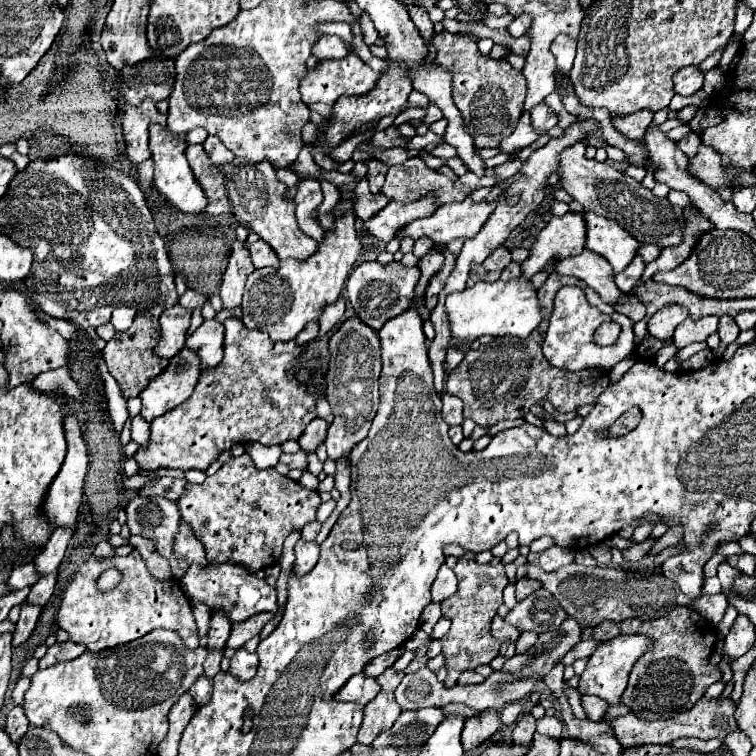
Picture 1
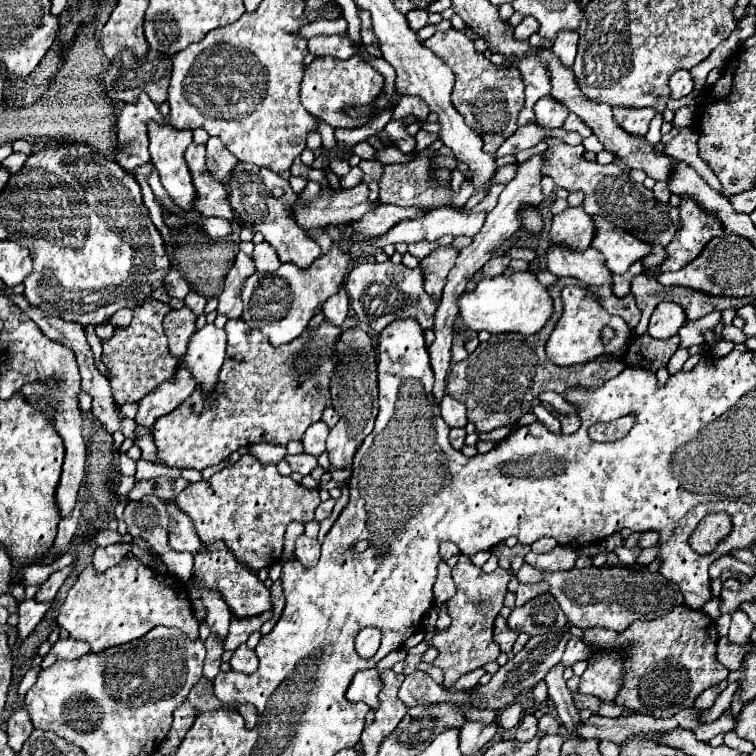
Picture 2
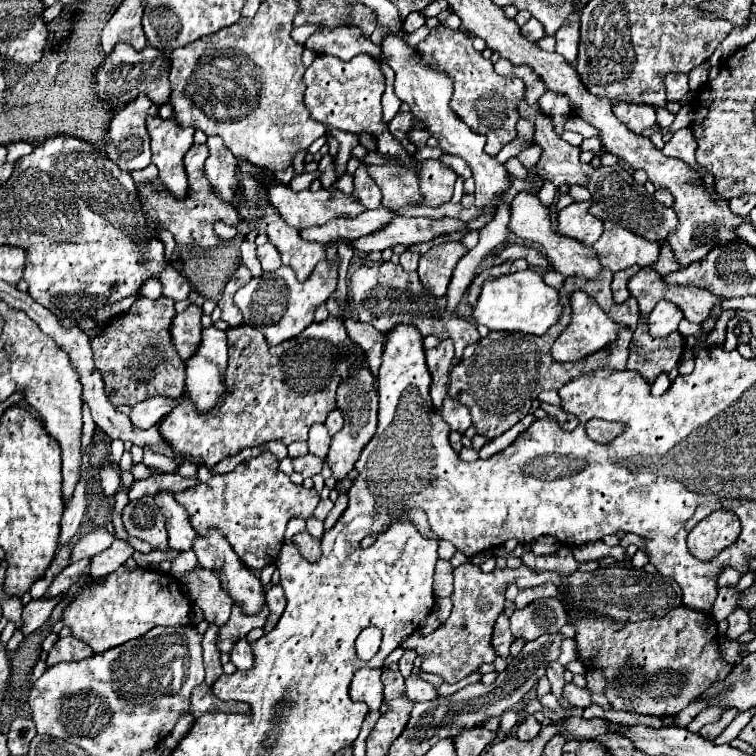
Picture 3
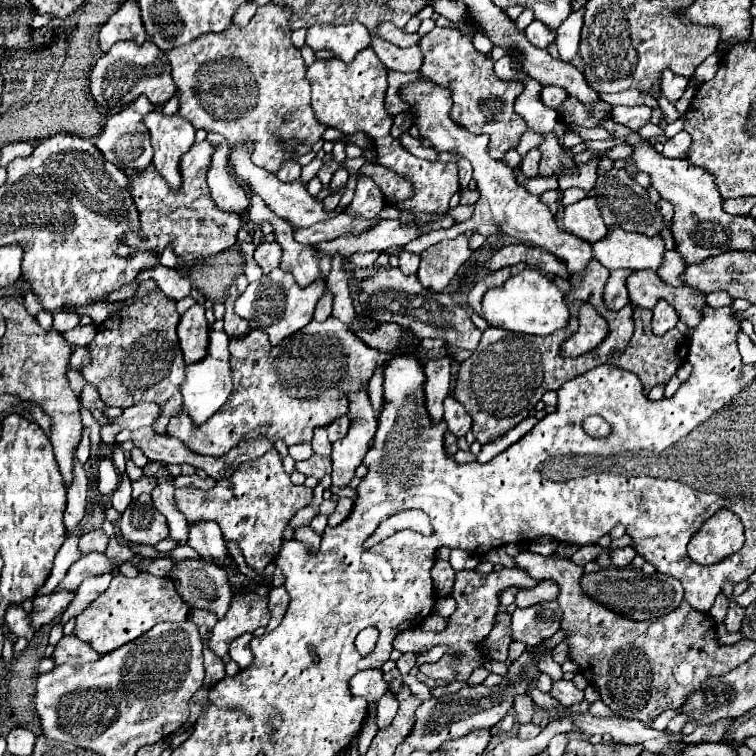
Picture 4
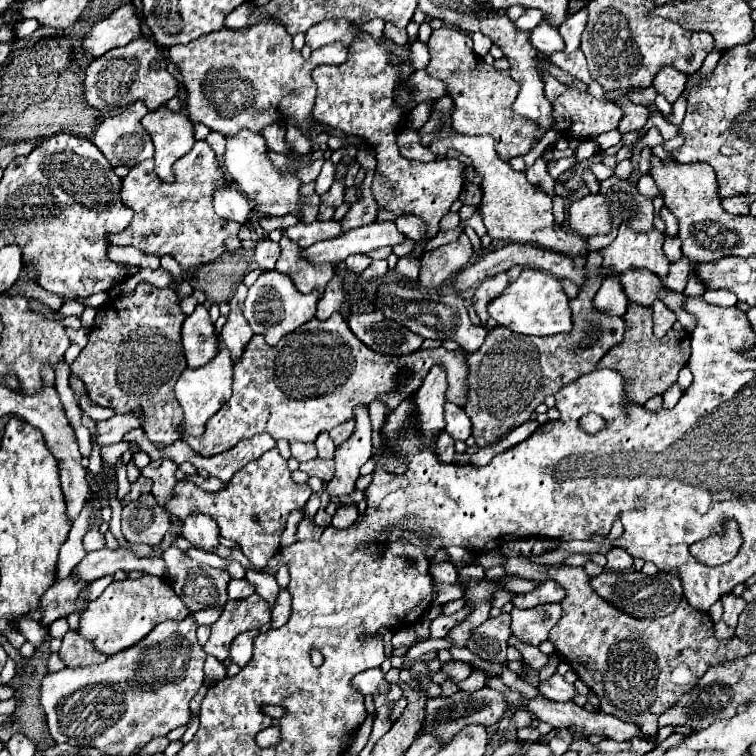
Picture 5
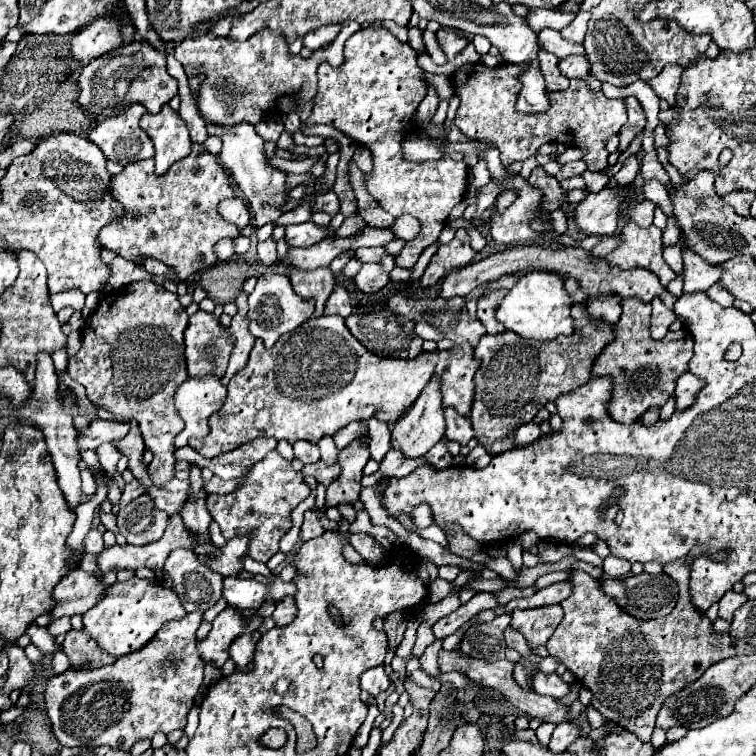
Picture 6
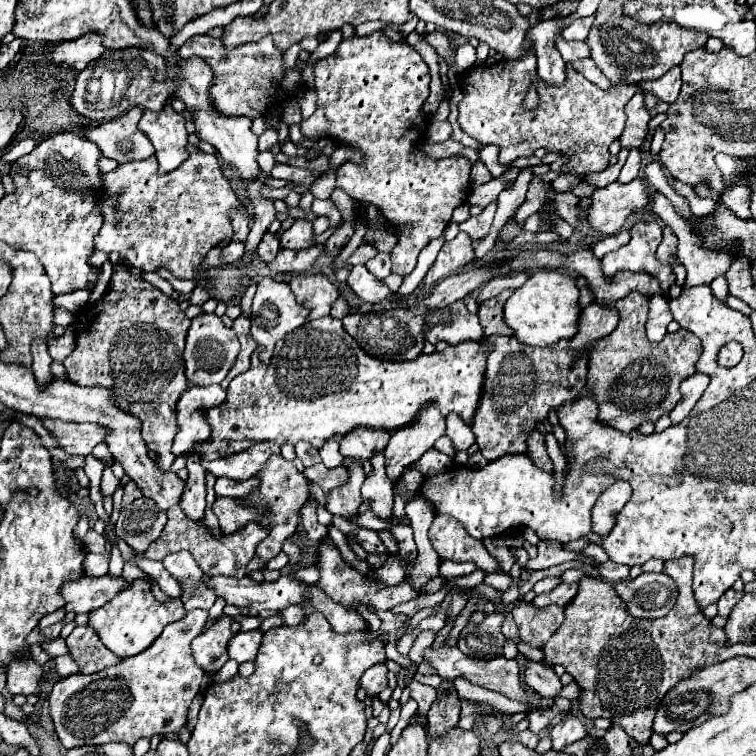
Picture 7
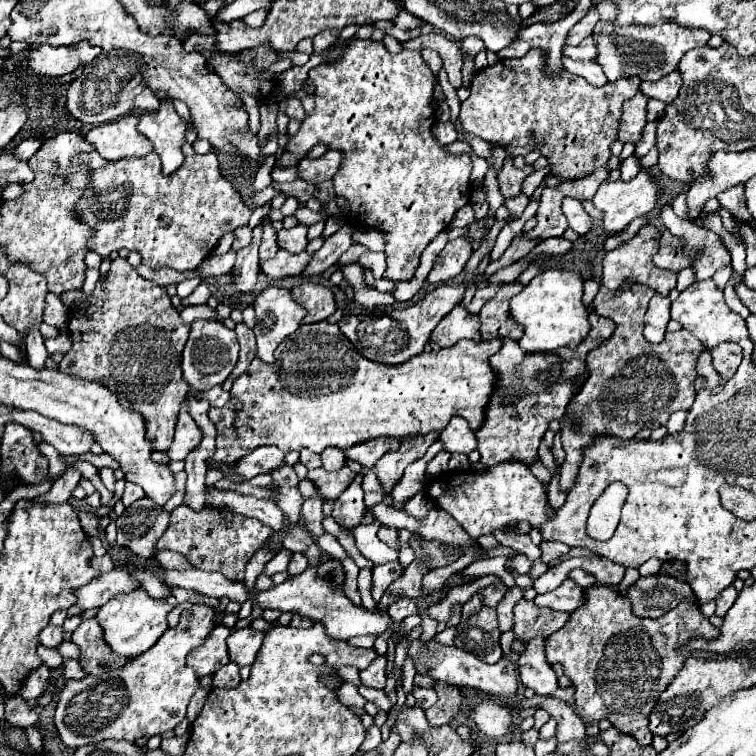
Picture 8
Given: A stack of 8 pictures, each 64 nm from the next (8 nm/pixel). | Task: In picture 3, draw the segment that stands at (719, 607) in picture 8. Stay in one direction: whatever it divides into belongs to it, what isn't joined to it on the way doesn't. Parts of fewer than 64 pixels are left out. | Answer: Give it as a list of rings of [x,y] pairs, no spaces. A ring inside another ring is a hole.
[[[736,608],[736,612],[732,612],[728,616],[728,632],[726,636],[730,640],[738,640],[744,632],[750,630],[750,618],[748,618],[748,612],[744,608]]]

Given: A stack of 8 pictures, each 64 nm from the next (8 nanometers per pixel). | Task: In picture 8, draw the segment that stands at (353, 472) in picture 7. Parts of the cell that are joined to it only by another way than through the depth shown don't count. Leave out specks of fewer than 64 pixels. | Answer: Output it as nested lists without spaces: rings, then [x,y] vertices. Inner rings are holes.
[[[362,474],[356,476],[356,480],[352,480],[352,484],[340,494],[340,498],[334,500],[334,508],[332,508],[332,516],[338,524],[342,526],[358,526],[362,516],[364,516],[364,492],[360,488],[362,484]]]

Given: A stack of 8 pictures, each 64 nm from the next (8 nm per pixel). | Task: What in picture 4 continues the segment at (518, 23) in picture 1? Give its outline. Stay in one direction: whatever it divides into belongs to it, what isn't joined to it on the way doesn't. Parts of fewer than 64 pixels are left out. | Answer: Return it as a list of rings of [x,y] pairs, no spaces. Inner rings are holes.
[[[534,20],[526,30],[524,30],[524,34],[526,34],[526,38],[534,44],[534,46],[538,46],[538,48],[546,48],[550,42],[554,42],[554,32],[552,30],[548,30],[542,22],[538,22],[538,20]]]

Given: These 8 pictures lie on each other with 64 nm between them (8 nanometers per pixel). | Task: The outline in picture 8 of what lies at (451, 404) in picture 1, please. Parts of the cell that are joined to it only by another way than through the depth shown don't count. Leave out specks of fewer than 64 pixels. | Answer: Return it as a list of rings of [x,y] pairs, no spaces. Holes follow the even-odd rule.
[[[452,416],[444,432],[440,434],[440,440],[446,446],[446,452],[462,452],[470,454],[476,448],[476,438],[474,432],[468,428],[468,422],[460,416]]]

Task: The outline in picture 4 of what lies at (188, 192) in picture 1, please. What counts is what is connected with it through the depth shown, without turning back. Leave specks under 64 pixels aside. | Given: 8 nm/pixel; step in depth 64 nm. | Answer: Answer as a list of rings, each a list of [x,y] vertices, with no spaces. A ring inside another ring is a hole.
[[[160,110],[146,114],[144,124],[152,136],[152,164],[156,172],[170,184],[172,190],[180,190],[182,176],[178,166],[182,154],[186,154],[194,144],[194,126],[178,114],[164,116]]]

